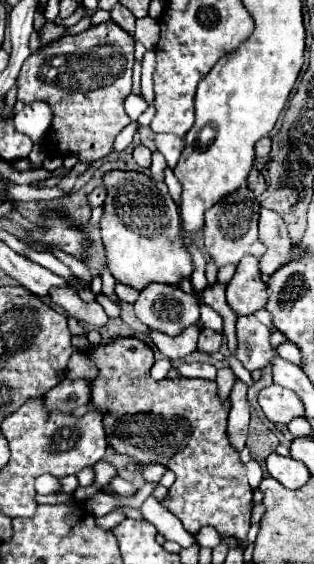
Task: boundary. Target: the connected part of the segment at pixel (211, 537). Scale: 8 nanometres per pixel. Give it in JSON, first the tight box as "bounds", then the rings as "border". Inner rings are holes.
{"bounds":[195,526,221,548],"border":[[[209,526],[203,527],[201,531],[195,535],[195,539],[201,547],[209,548],[214,548],[221,541],[220,535],[217,531],[213,527]]]}

